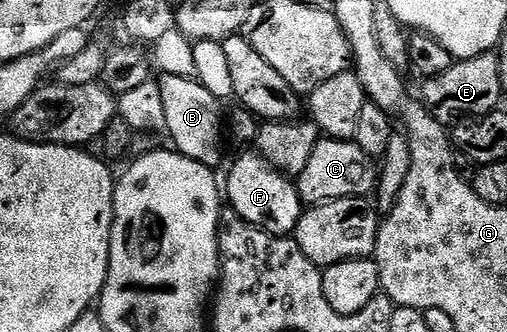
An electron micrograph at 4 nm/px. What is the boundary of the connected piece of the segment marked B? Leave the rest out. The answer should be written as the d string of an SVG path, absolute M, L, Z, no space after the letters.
M160 73L158 77L166 115L166 133L172 136L171 148L186 159L194 159L209 167L220 161L220 105L221 98L210 95L202 83L191 77Z

